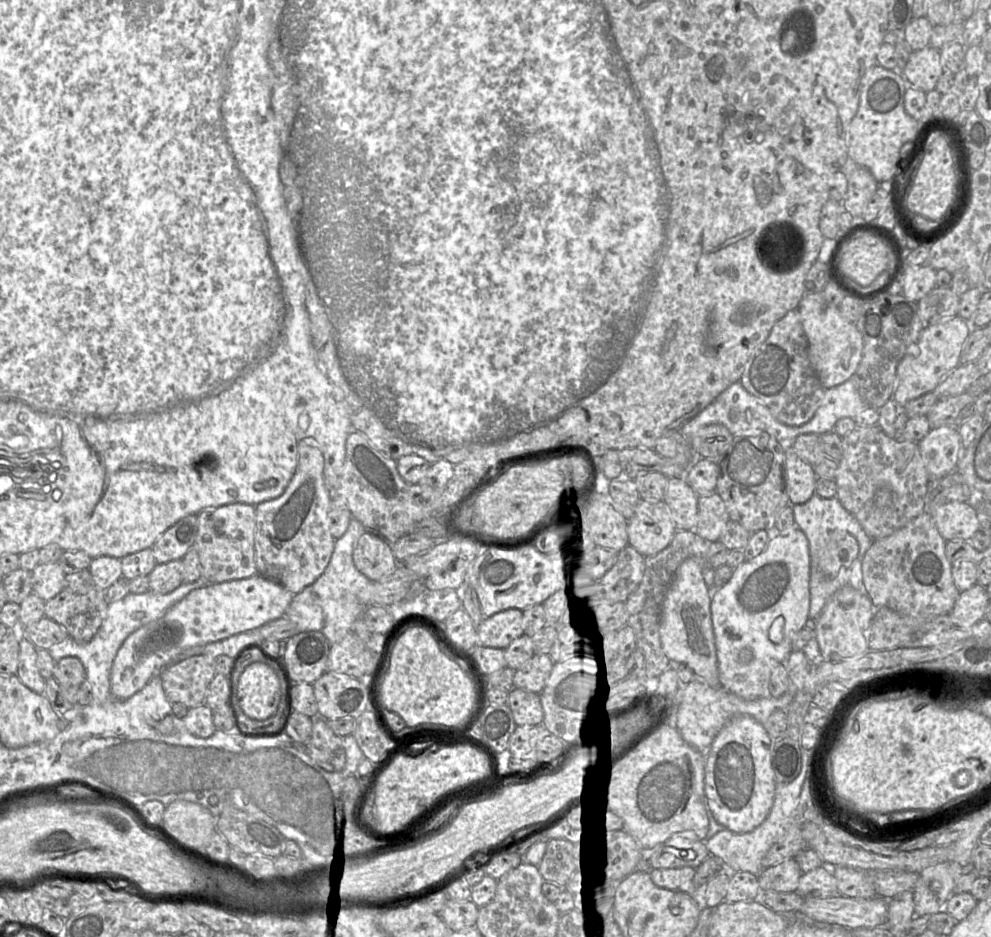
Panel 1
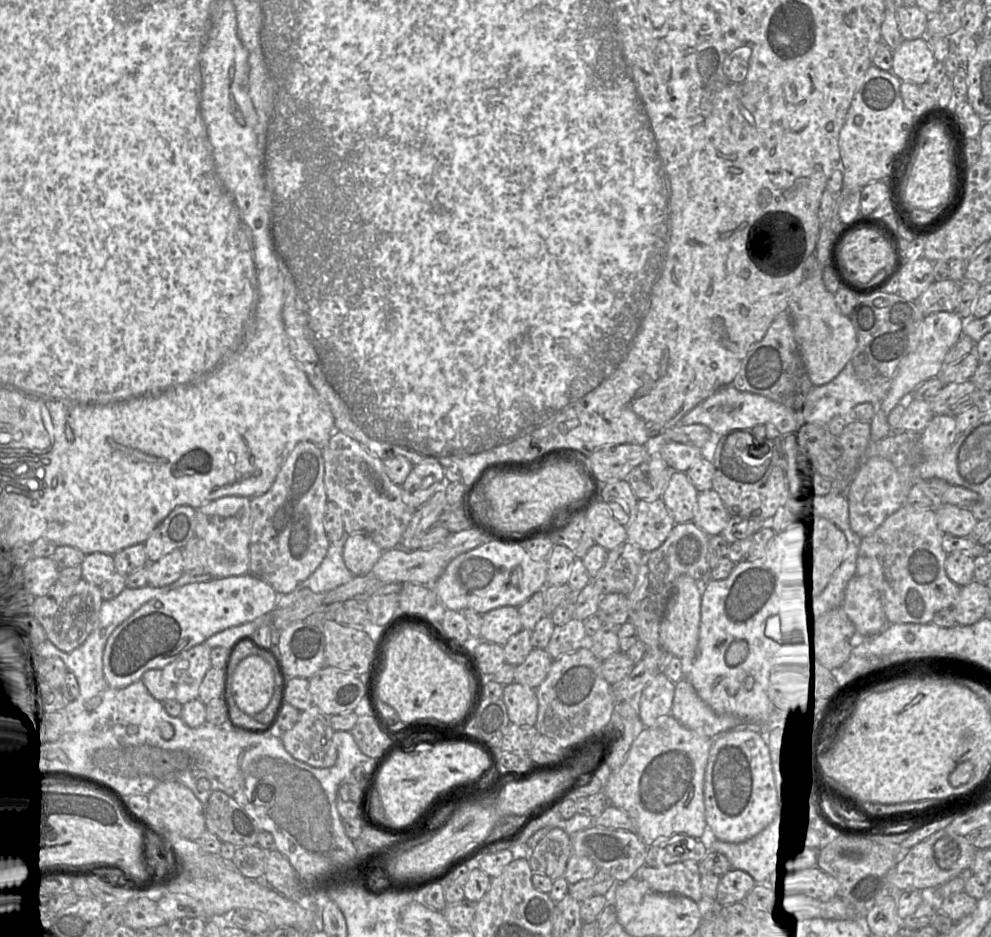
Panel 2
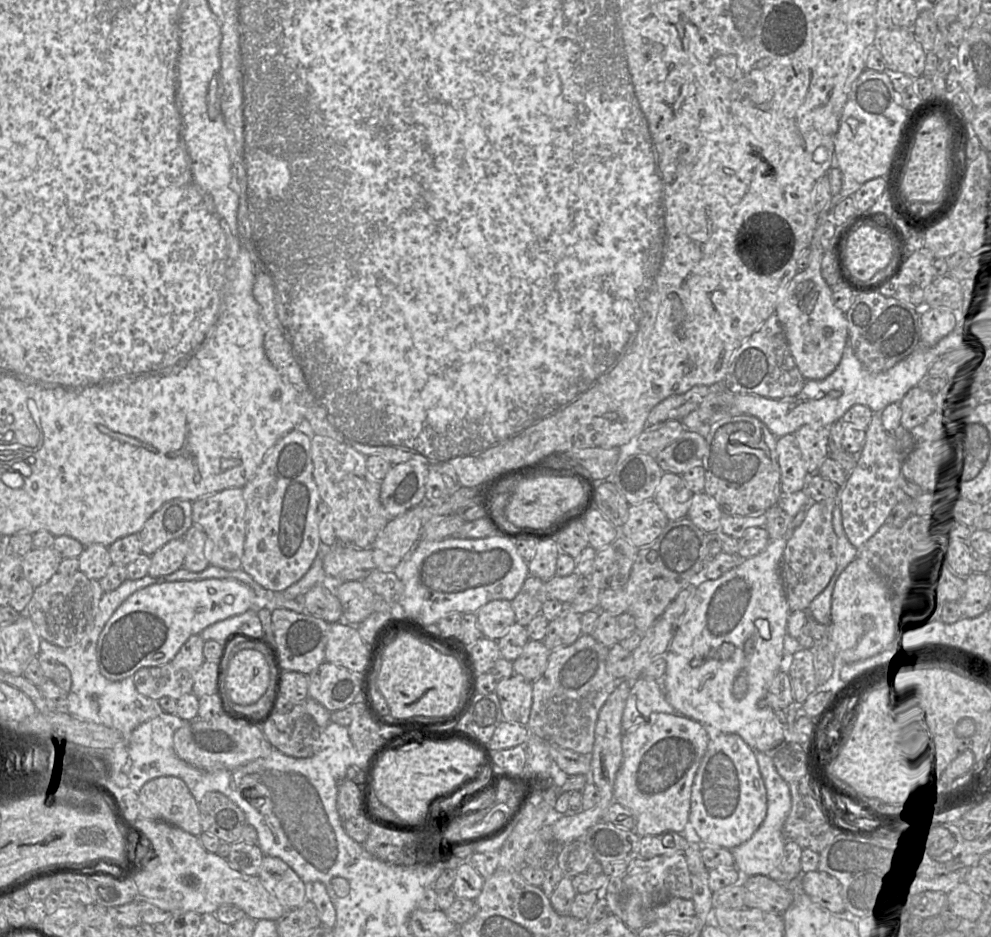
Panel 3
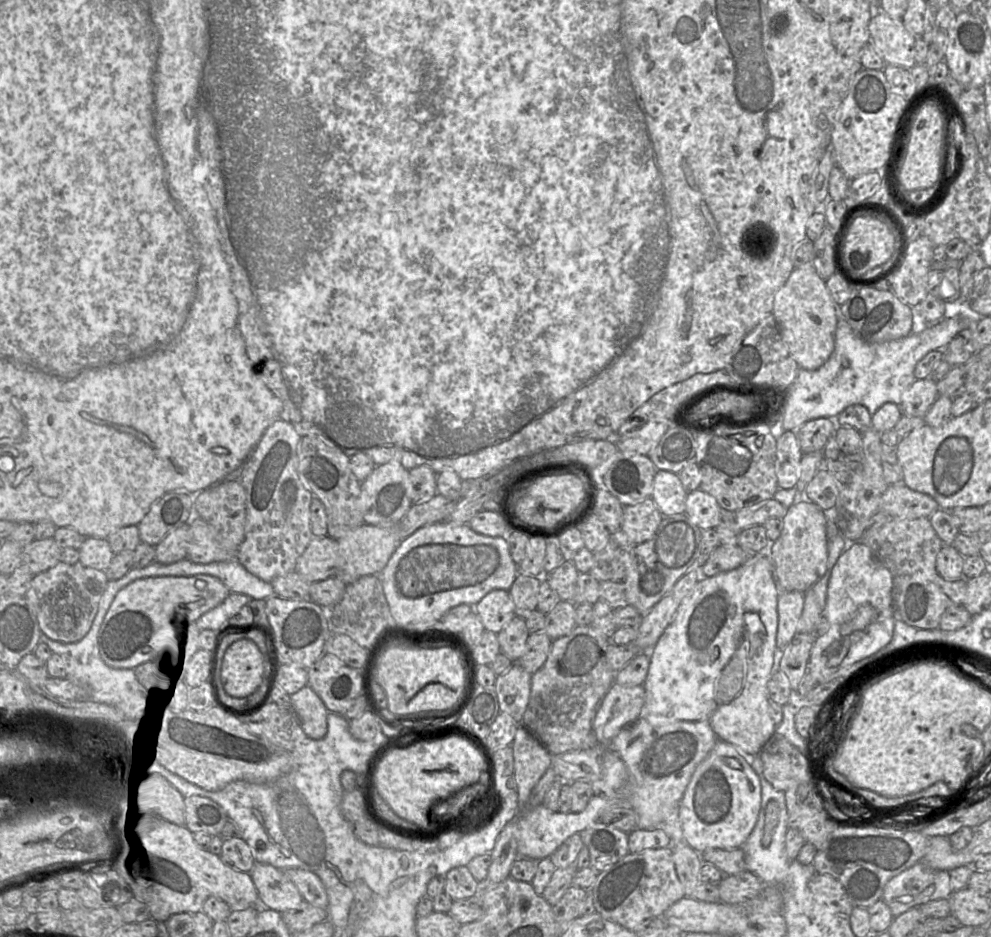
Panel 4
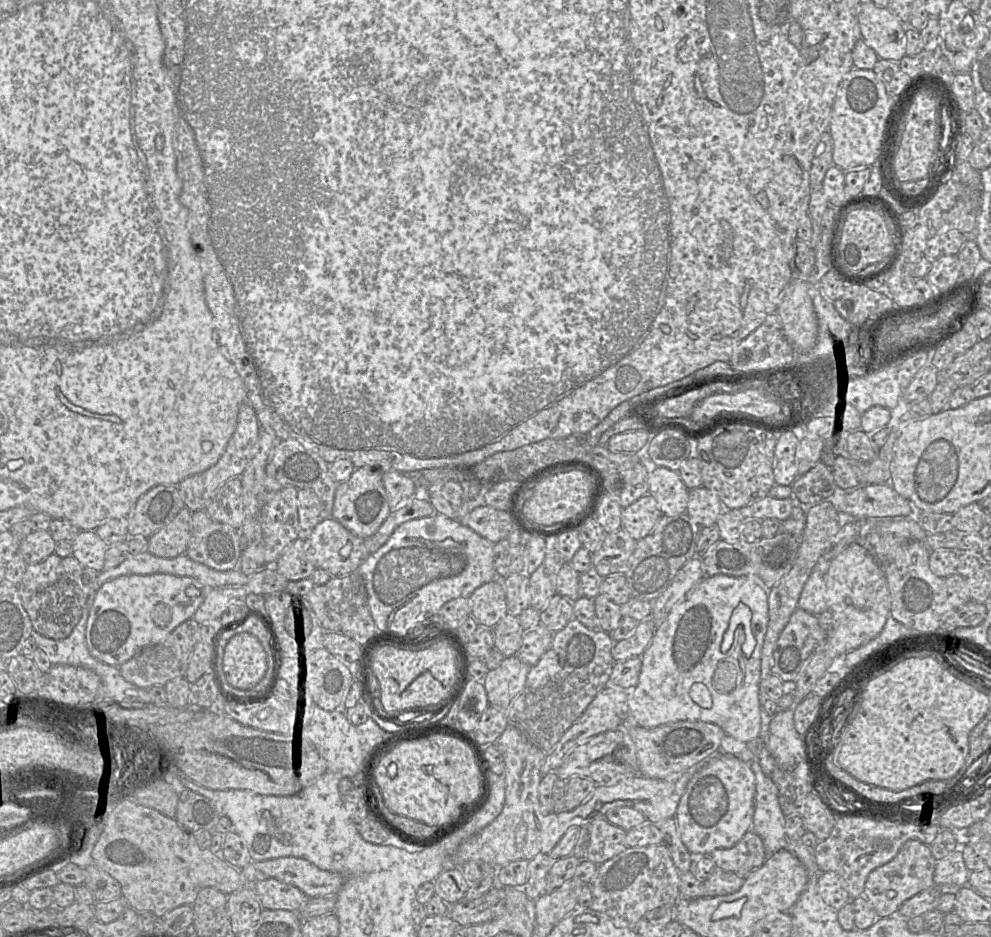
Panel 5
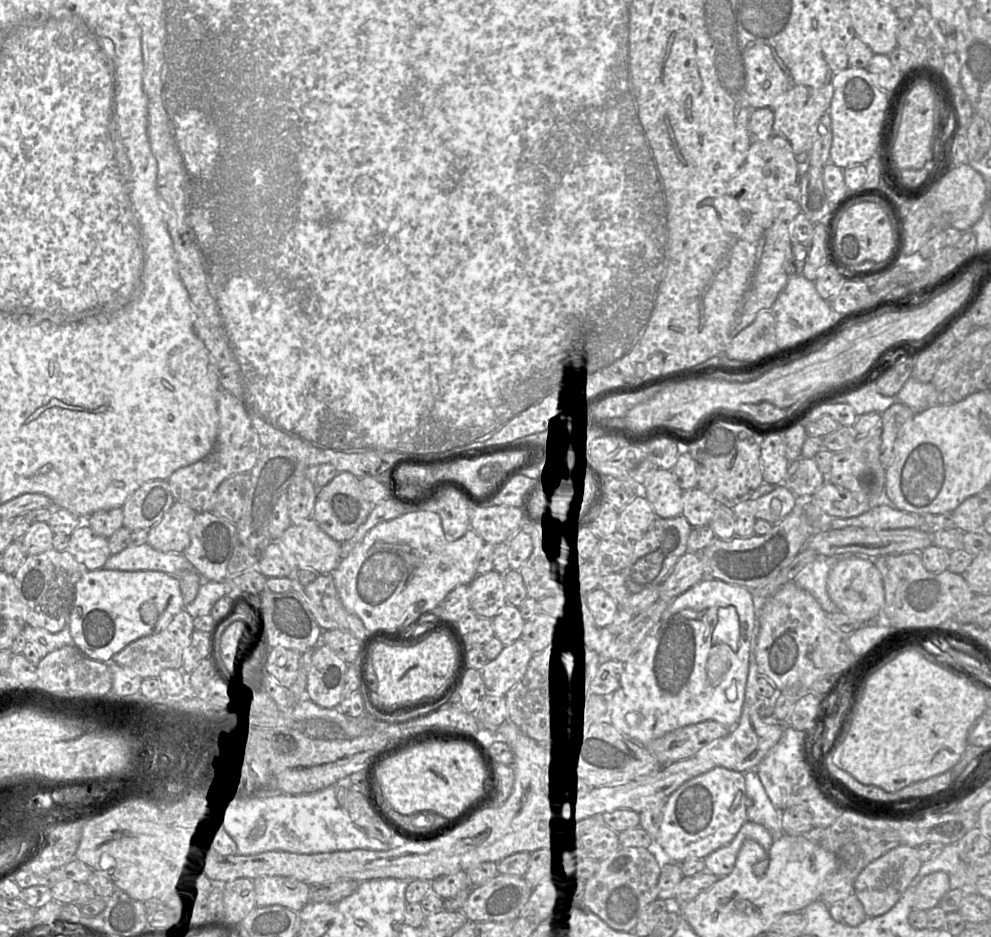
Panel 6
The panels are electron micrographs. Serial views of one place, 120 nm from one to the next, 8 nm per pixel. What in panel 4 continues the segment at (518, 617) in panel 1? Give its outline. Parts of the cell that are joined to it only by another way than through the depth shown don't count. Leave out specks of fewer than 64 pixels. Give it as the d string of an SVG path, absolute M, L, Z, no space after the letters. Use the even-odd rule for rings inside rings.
M492 590L475 606L484 629L498 634L515 616L515 606L506 590Z

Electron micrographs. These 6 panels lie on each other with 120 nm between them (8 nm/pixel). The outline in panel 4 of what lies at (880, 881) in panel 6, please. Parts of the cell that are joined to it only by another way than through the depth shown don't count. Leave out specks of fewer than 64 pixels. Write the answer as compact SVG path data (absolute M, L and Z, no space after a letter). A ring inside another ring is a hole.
M918 862L888 881L881 900L888 905L893 917L896 917L928 901L948 899L951 893L952 889L948 871L932 870L924 863Z

